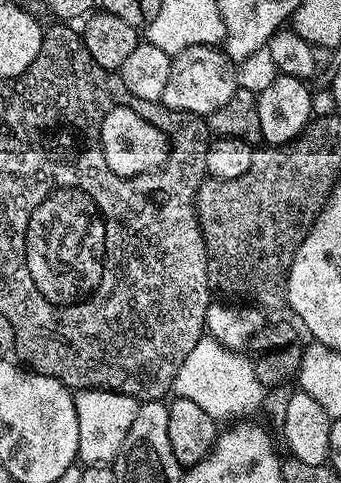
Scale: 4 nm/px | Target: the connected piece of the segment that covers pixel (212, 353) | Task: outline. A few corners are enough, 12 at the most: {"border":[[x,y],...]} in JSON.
{"border":[[205,333],[172,390],[217,421],[258,412],[254,362]]}

